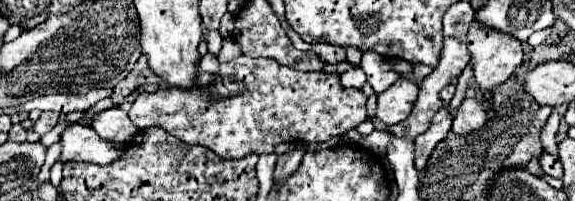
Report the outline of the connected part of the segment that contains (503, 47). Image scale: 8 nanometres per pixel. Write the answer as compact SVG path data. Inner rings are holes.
M477 19L469 27L467 43L469 43L471 65L473 65L473 71L475 71L475 79L477 79L479 89L493 91L495 87L499 87L503 81L507 81L511 77L511 73L517 69L517 65L523 63L523 47L521 47L521 41L517 41L509 33L499 33L495 29L489 29L487 25L481 25Z

